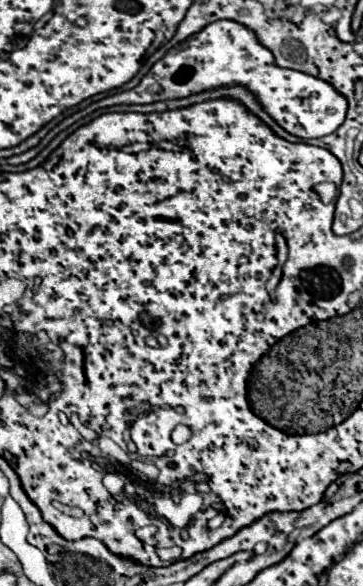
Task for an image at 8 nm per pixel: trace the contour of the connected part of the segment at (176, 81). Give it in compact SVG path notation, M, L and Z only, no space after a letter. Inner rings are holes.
M217 20L207 24L195 36L173 46L143 78L141 82L125 92L107 96L95 102L93 108L105 108L113 104L149 104L169 98L185 98L189 94L223 86L223 84L245 84L263 104L265 112L277 120L287 132L299 138L321 138L335 132L347 114L347 98L335 92L331 84L307 76L303 72L279 68L273 54L259 44L255 32L235 20Z

